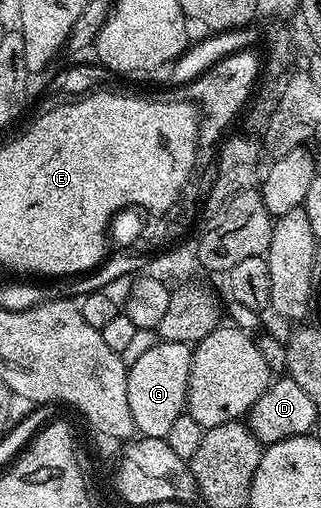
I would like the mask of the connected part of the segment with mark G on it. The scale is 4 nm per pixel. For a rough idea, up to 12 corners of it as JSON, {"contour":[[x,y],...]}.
{"contour":[[161,339],[126,371],[141,436],[186,408],[192,349]]}

